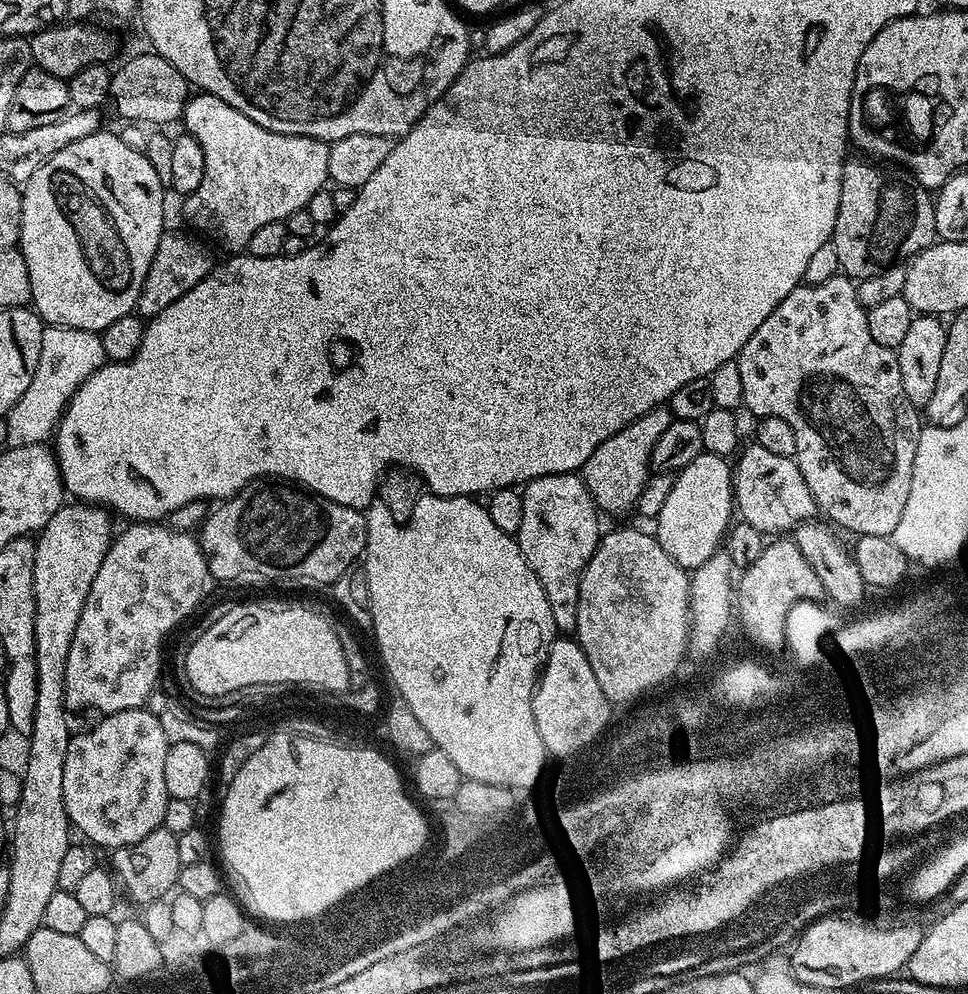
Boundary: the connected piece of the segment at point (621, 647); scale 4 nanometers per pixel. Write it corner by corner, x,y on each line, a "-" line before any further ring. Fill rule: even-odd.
616,528
613,532
605,531
600,537
600,545
594,550
586,570
580,576
580,597
578,598
578,622
574,638
582,646
586,658
590,662
590,670
594,670
594,678
598,678
598,686
602,686
602,694
613,705
619,706
627,700
636,700
643,692
648,692
651,688
659,686
663,680
668,680
676,672
676,667
680,664
680,659
689,651
689,609
688,609
688,588
689,573
680,568
662,550
662,546
656,541
655,535
651,531
643,532
640,528

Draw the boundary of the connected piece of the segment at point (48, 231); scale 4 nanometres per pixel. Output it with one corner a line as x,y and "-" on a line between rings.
101,130
81,138
78,142
66,146
66,150
58,150
50,162
38,166
34,170
34,178
30,178
22,186
22,226
20,227
20,253
26,258
30,270
30,290
32,291
32,304
34,311
45,325
58,327
84,328
86,331
99,333
110,322
118,322
118,318
131,316
137,311
140,303
140,291
142,282
146,282
146,274
150,270
150,262
154,262
154,250
156,242
162,238
166,231
164,224
164,192
166,186
154,174
154,166
144,157
139,147
131,148
120,136
112,132

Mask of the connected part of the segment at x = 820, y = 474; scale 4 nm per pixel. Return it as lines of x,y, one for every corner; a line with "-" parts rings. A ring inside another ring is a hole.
838,274
834,278
826,278
826,282
801,283
799,288
790,290
790,294
786,294
786,298
778,302
774,314
770,314
770,318
766,318
766,322
762,322
762,326
758,326
754,334
750,334
750,342
742,346
735,363
742,374
743,407
749,408
756,418
773,416
790,422
794,438
798,438
798,450
794,459
796,465
800,467
802,478
806,478
806,486
810,486
810,494
817,509
821,513
825,512
829,516
827,519
837,529
845,528
848,532
856,532
857,537
891,536
892,531
898,526
898,518
902,518
902,510
906,510
906,498
910,498
910,478
914,474
914,454
918,450
922,416
917,405
910,403
906,398
906,390
902,390
902,374
898,370
895,351
886,346
878,346
878,342
874,342
874,337
870,335
868,313
860,303
856,284
849,277

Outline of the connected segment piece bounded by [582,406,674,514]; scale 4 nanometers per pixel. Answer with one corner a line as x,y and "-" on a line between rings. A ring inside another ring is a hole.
661,406
642,414
630,426
618,430
584,464
582,475
584,485
590,490
590,494
596,499
596,507
601,513
629,512
636,507
638,494
642,494
644,485
648,483
651,465
651,451
655,443
661,438
662,432
672,423
674,417
667,407

